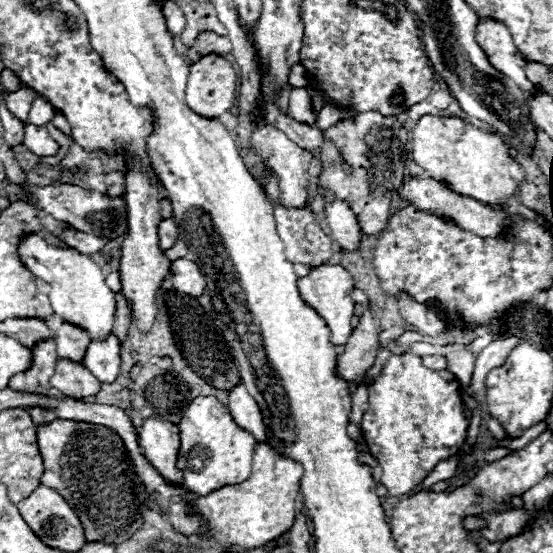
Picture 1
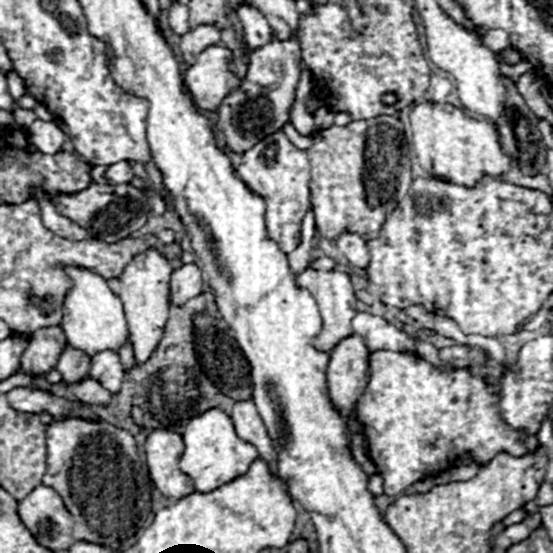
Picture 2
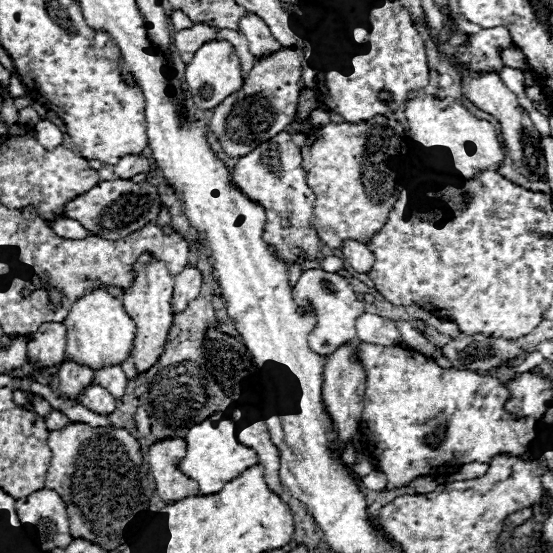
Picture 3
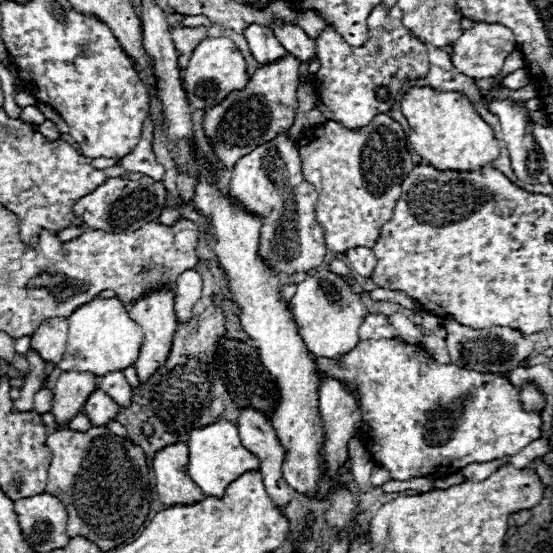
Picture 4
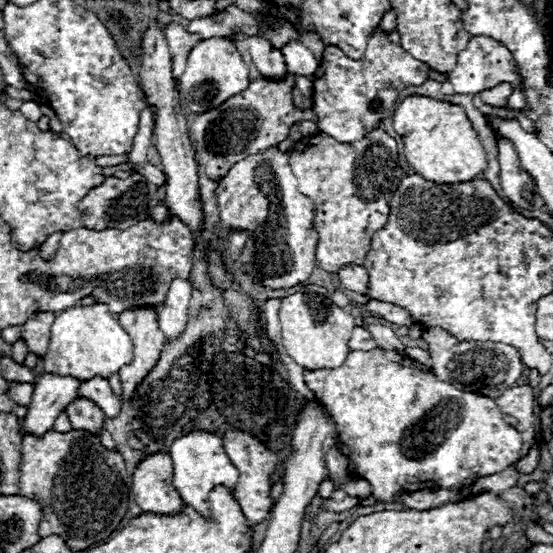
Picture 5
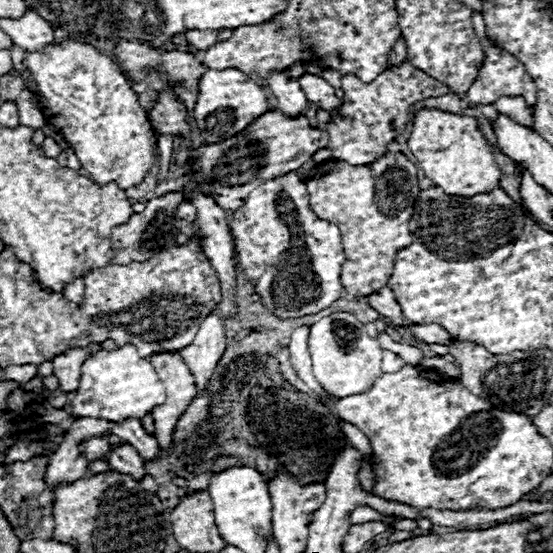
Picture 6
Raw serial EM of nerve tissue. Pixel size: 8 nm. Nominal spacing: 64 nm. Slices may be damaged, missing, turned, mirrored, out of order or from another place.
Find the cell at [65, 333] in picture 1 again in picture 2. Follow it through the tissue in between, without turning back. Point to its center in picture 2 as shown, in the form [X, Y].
[74, 365]

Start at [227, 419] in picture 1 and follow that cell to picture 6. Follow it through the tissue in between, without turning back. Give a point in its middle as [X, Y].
[243, 505]

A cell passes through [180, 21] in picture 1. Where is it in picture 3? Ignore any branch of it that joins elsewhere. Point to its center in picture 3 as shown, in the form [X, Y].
[180, 21]

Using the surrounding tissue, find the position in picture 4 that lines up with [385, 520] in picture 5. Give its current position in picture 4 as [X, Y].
[410, 505]

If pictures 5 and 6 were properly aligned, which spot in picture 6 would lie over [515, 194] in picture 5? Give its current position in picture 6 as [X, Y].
[535, 208]

